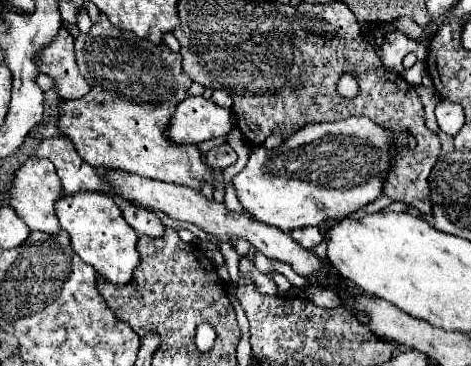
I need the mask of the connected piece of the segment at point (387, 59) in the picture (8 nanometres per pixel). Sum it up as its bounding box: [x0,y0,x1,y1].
[383,31,428,73]

